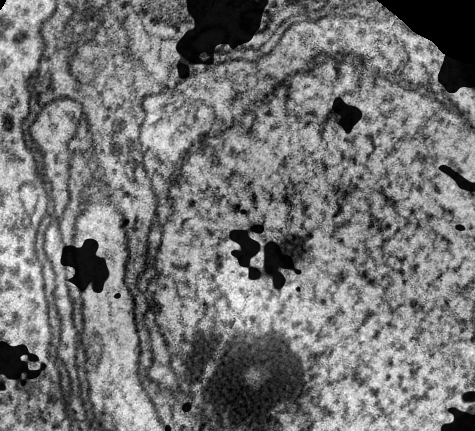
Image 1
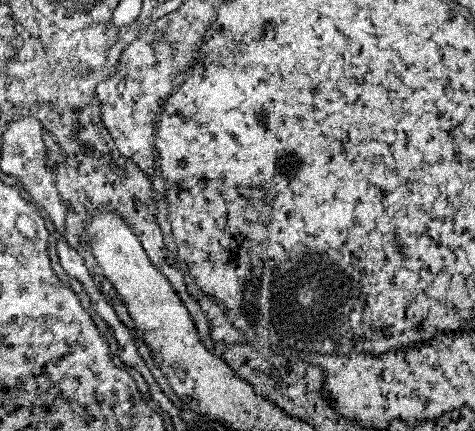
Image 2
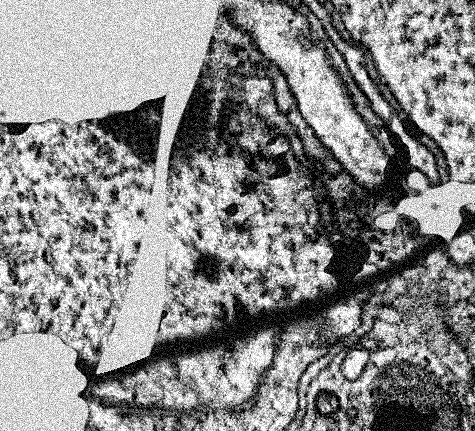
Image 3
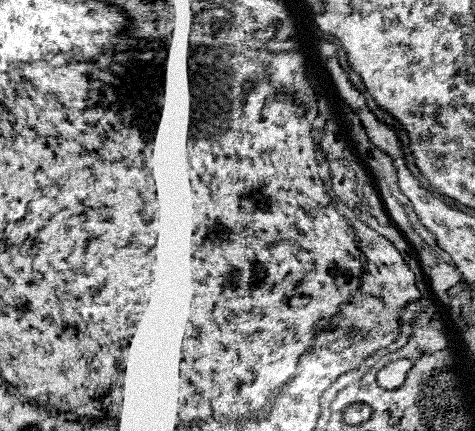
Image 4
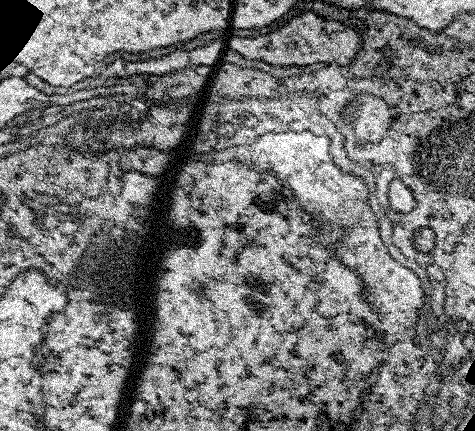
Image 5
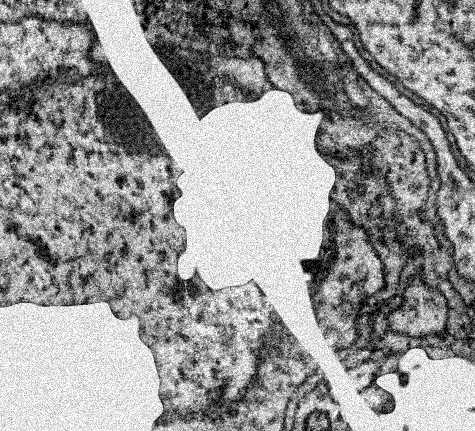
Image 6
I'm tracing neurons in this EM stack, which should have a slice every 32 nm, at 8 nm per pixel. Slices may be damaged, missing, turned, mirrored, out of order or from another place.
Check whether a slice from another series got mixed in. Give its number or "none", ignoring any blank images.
none

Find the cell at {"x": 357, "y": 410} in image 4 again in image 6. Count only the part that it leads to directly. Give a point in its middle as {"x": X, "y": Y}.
{"x": 318, "y": 423}

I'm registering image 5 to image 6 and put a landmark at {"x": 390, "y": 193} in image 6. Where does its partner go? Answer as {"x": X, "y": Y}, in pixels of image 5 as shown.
{"x": 245, "y": 104}

